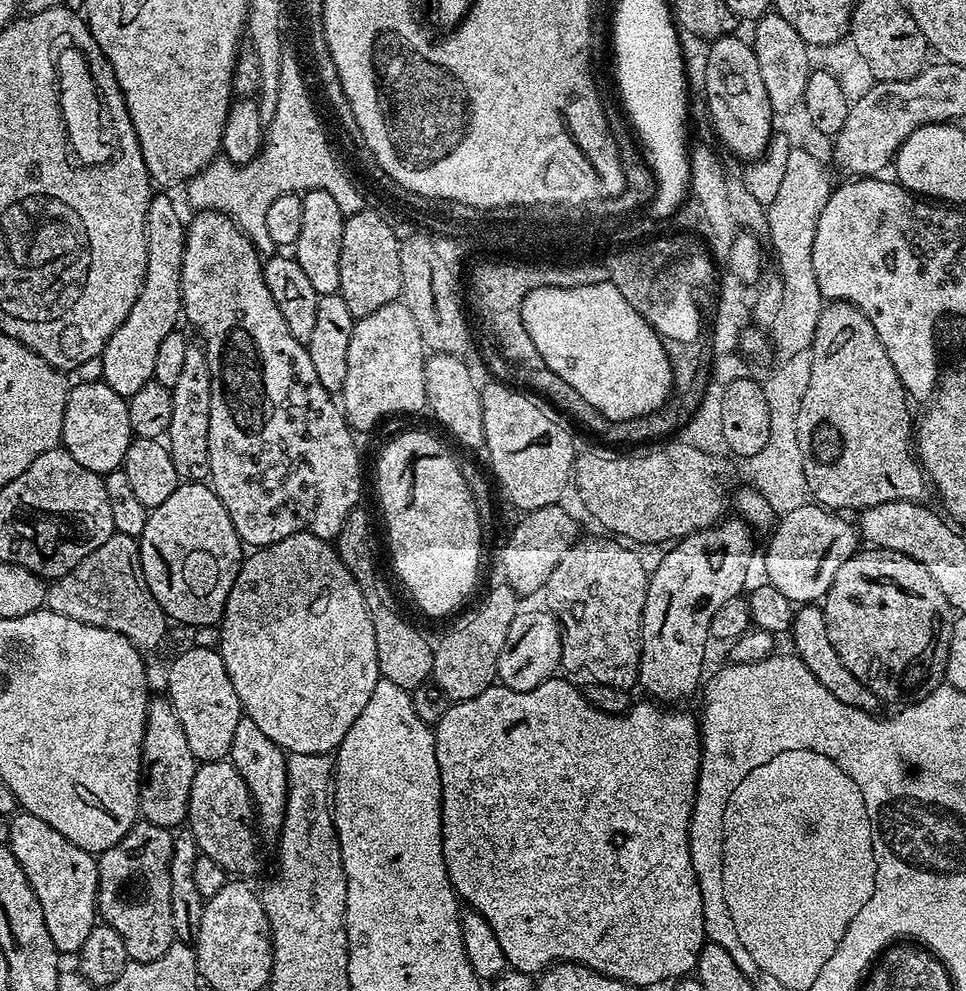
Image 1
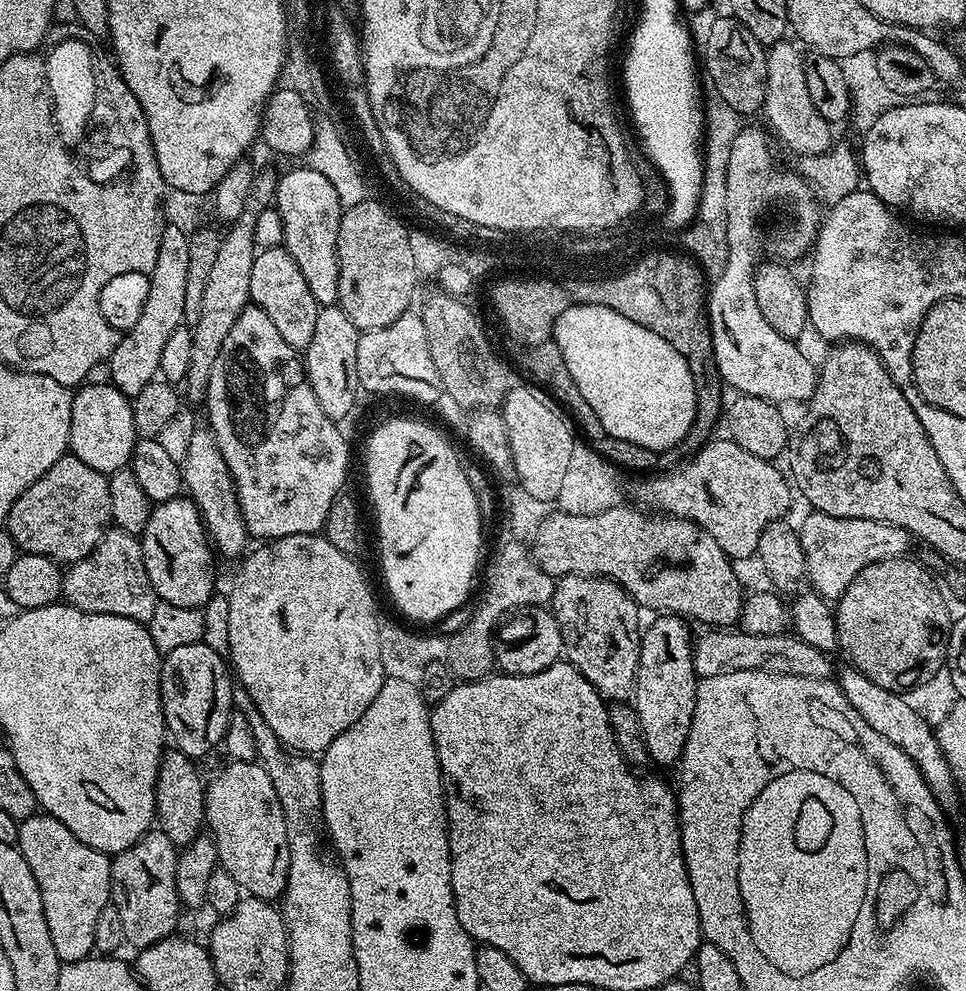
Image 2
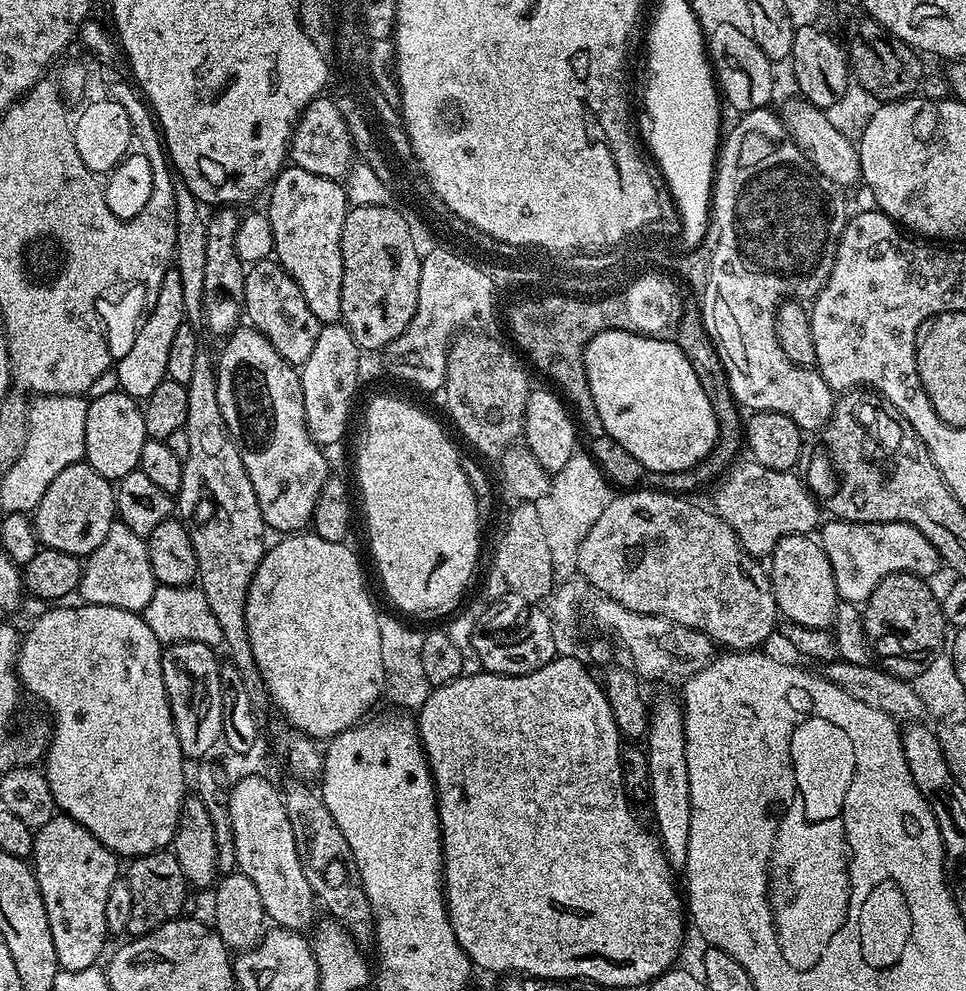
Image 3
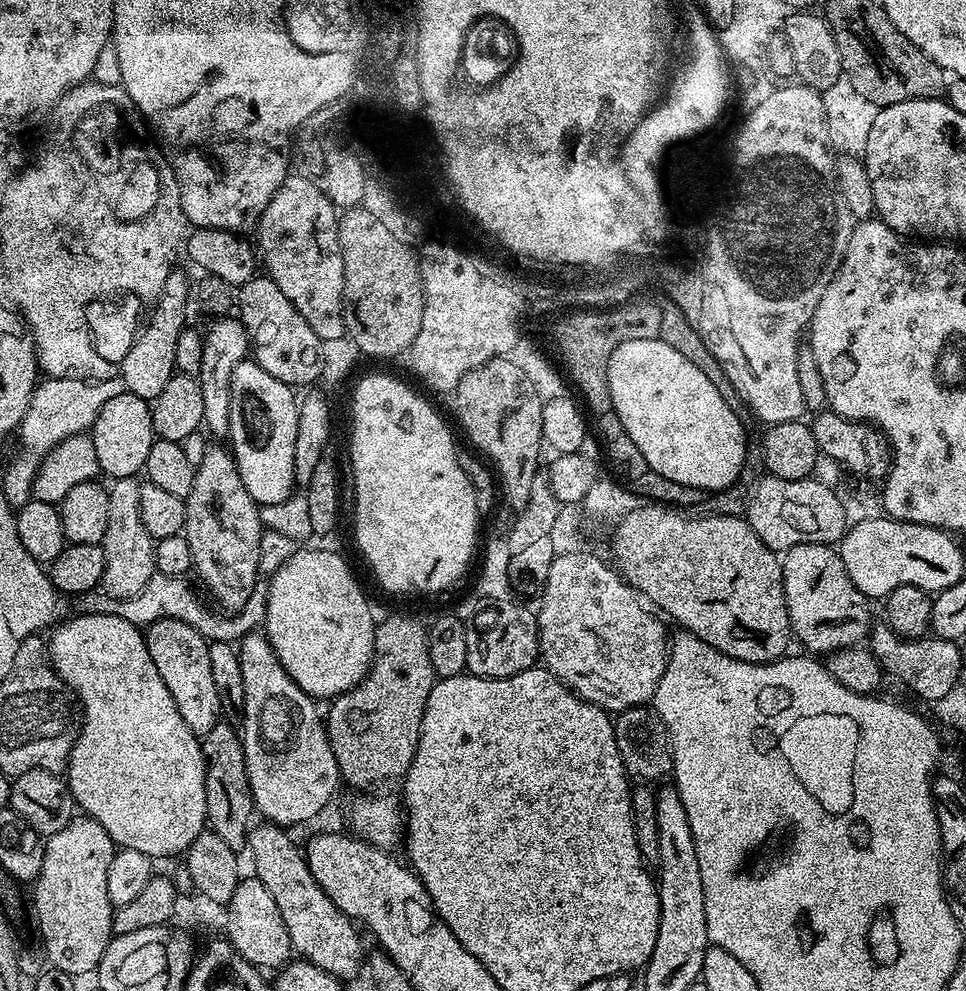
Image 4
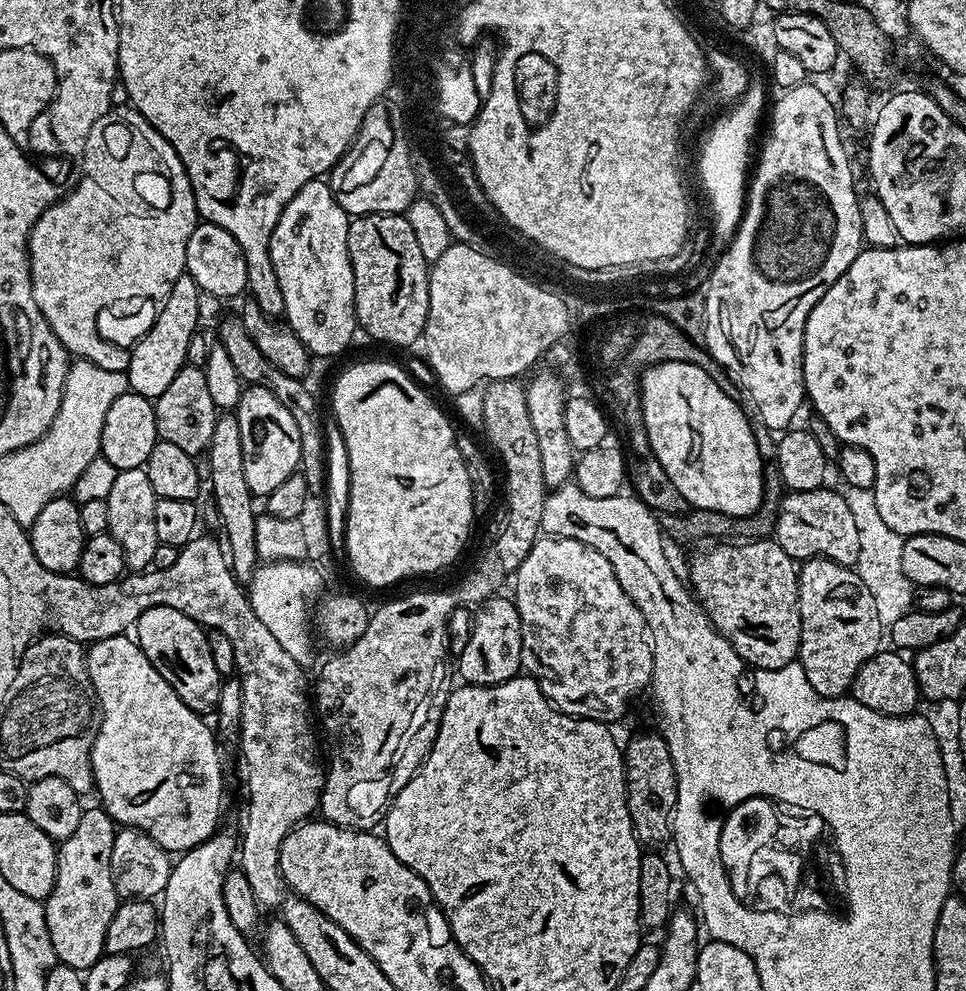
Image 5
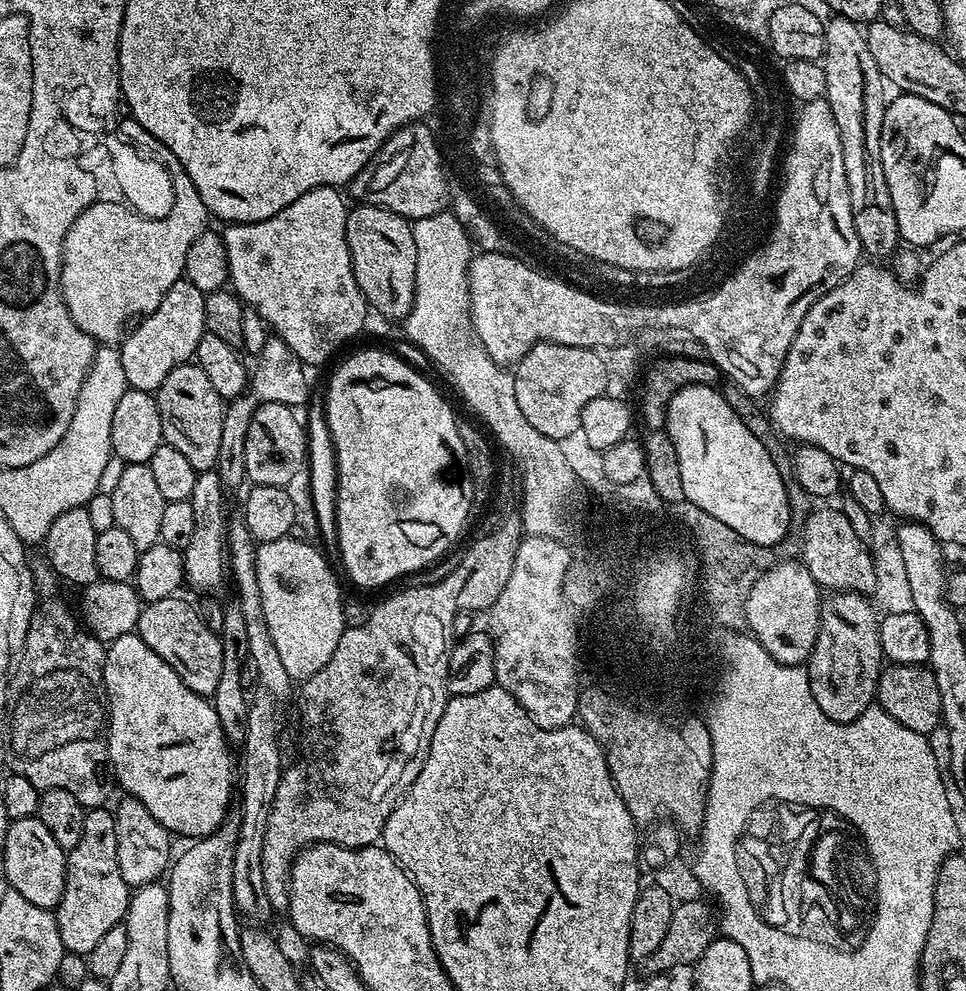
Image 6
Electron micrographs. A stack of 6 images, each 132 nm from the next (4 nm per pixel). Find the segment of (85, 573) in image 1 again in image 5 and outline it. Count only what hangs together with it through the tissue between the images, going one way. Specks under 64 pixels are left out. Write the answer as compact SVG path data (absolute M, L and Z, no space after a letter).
M147 467L116 473L114 486L106 500L107 531L114 538L114 542L122 546L125 569L147 569L154 558L154 550L158 550L160 539L154 527L154 506L157 499L154 486L150 486Z

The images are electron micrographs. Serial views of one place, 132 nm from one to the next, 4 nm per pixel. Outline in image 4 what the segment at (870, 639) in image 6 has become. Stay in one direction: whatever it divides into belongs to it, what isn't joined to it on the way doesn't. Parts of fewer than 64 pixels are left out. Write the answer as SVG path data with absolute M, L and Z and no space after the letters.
M799 544L783 553L780 569L786 594L788 621L792 624L795 639L800 639L809 648L805 648L809 653L837 652L859 645L867 637L870 631L868 619L872 616L871 610L868 609L869 597L864 596L862 590L854 586L854 582L850 582L850 574L846 574L846 566L835 547L826 544Z

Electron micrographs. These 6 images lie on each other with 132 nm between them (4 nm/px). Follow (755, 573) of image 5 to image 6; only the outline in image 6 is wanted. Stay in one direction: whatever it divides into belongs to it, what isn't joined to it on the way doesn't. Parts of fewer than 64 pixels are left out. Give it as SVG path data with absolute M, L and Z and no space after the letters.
M803 563L793 567L777 568L767 577L757 580L750 590L744 603L743 623L747 631L756 637L758 643L773 656L779 664L803 665L809 654L814 650L814 642L818 638L820 625L820 606L822 603L822 589L814 582L810 570L806 570Z

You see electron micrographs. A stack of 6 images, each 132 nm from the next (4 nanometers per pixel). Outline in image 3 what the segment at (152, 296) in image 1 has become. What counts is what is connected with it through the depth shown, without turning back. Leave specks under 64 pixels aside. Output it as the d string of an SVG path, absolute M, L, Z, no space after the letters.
M170 270L166 278L155 289L156 305L141 319L139 328L134 338L134 344L126 356L117 359L114 364L116 383L119 391L125 392L137 402L148 399L150 394L167 377L166 361L170 355L170 345L178 326L185 324L185 313L183 306L182 281L175 270Z

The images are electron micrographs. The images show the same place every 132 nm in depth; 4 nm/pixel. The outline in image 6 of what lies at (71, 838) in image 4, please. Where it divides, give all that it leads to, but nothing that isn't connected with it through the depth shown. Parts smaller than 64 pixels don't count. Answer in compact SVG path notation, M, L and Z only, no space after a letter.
M111 807L89 808L84 813L82 838L66 856L68 869L60 904L55 908L58 934L62 934L65 952L87 957L94 945L128 913L130 889L118 871L118 834L114 834L114 812Z

